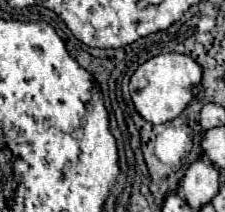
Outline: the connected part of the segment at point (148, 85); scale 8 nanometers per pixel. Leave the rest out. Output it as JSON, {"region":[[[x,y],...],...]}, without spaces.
{"region":[[[164,53],[142,63],[130,77],[130,97],[136,111],[150,123],[166,123],[178,117],[184,107],[196,97],[202,79],[200,65],[180,53]]]}

